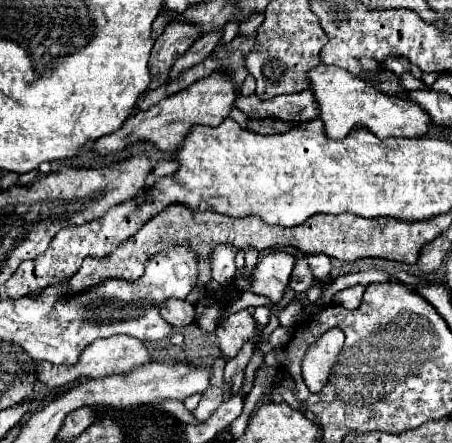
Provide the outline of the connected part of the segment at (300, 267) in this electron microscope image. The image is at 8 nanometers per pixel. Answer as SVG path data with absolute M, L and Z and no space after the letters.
M298 259L296 261L296 267L294 267L294 273L290 277L290 287L296 293L304 293L304 291L310 289L312 283L314 283L314 277L312 277L310 267L306 265L306 259Z

